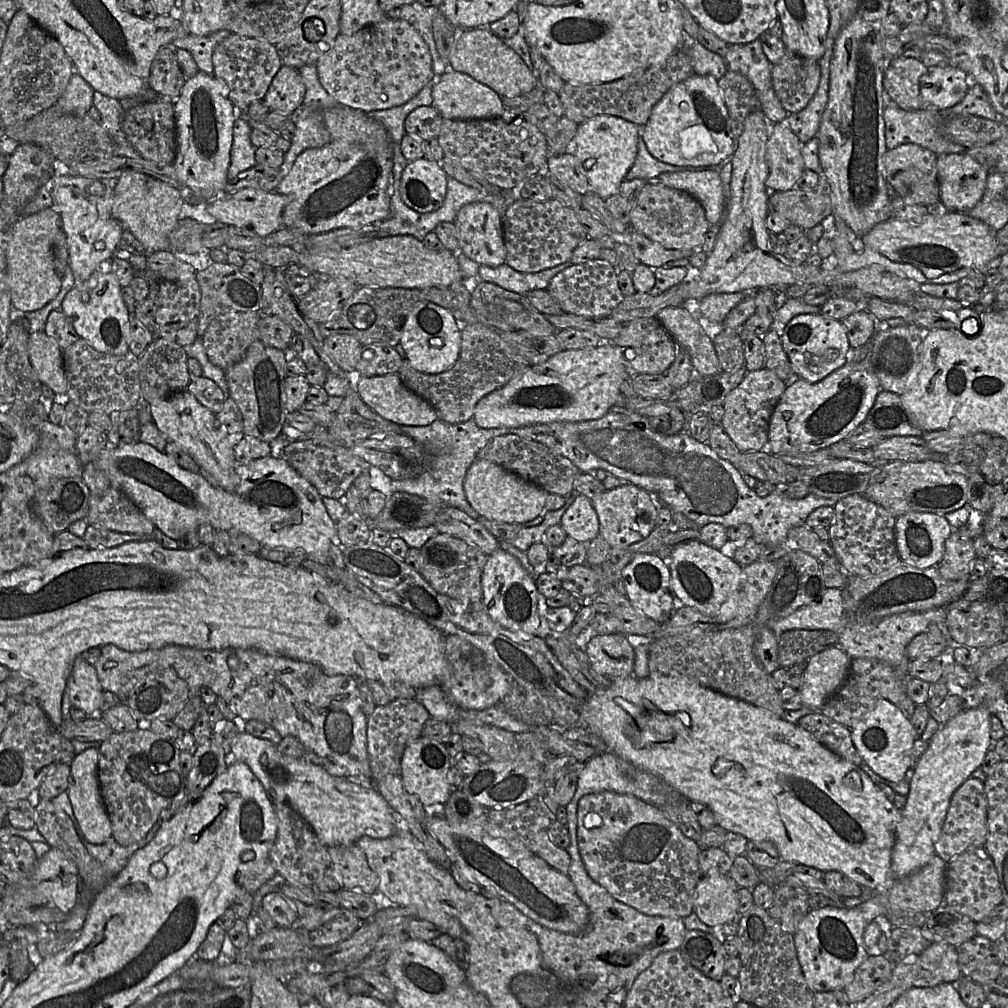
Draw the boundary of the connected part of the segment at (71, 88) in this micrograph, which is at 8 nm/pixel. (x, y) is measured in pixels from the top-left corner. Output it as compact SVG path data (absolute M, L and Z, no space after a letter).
M74 71L56 104L65 113L85 115L93 106L93 94L94 89Z

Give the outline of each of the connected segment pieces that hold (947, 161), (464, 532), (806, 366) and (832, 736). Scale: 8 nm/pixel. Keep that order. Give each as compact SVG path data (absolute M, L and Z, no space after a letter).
M967 153L937 158L940 201L949 212L973 209L982 199L989 172Z
M448 506L443 508L433 524L439 533L446 533L464 540L487 556L499 549L499 541L478 520L464 511Z
M821 313L794 316L783 328L781 340L795 375L811 383L845 365L851 348L842 322Z
M819 711L803 716L797 725L841 758L858 767L864 763L852 741L851 730L843 724Z

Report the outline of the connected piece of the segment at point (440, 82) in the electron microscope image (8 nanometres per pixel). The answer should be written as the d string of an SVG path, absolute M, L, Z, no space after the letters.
M447 70L436 77L432 90L433 107L443 119L451 120L479 120L501 118L504 106L502 97L490 87L478 82L471 76Z

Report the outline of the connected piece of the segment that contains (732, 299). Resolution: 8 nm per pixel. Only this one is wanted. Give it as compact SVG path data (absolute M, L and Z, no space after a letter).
M715 293L704 297L701 300L688 300L683 305L689 312L695 313L698 317L708 320L711 327L721 326L728 312L739 304L747 294Z

